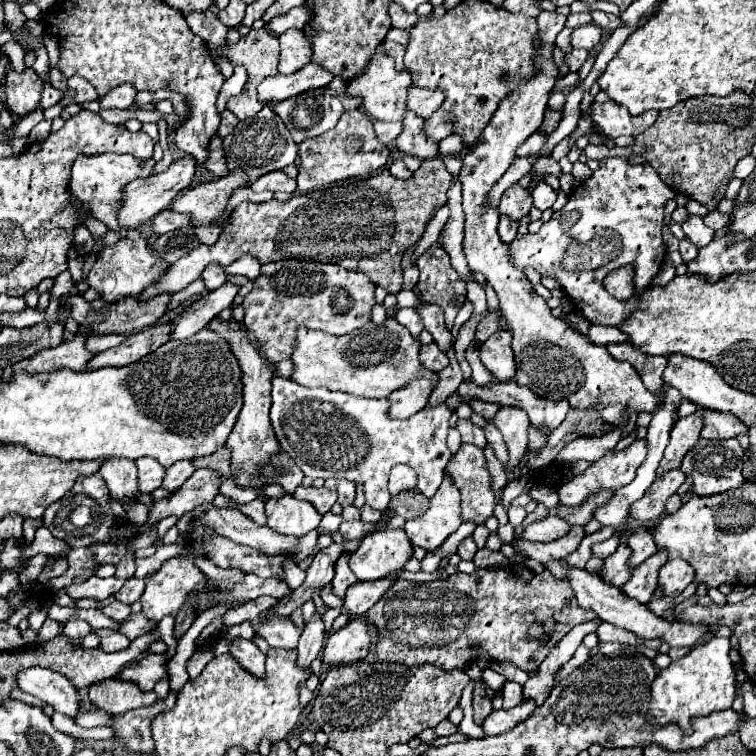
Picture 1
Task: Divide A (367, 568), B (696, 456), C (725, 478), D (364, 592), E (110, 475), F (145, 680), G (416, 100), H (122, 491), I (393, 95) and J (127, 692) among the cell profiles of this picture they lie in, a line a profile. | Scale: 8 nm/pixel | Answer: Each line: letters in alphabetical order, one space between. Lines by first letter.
A
B C
D
E H
F
G
I
J

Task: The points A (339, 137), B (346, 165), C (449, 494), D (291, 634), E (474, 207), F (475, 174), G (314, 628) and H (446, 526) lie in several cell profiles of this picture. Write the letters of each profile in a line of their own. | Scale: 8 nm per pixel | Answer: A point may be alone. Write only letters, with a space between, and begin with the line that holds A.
A B
C H
D
E F
G

